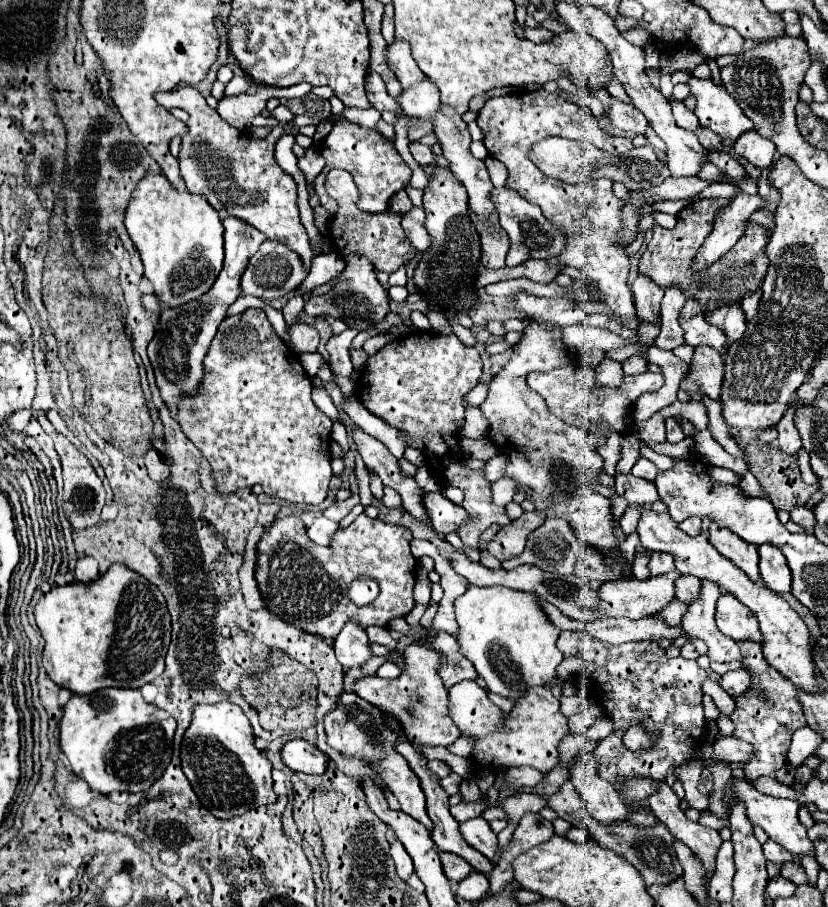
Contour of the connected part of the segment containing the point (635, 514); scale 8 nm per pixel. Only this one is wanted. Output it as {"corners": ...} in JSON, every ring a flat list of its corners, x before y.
{"corners":[[629,506,629,508,625,510,625,514,623,514,621,520,619,520,619,526,623,528,625,534,635,532,635,526,637,526,637,522,639,522,639,516,641,516,641,510,639,510,637,506]]}

